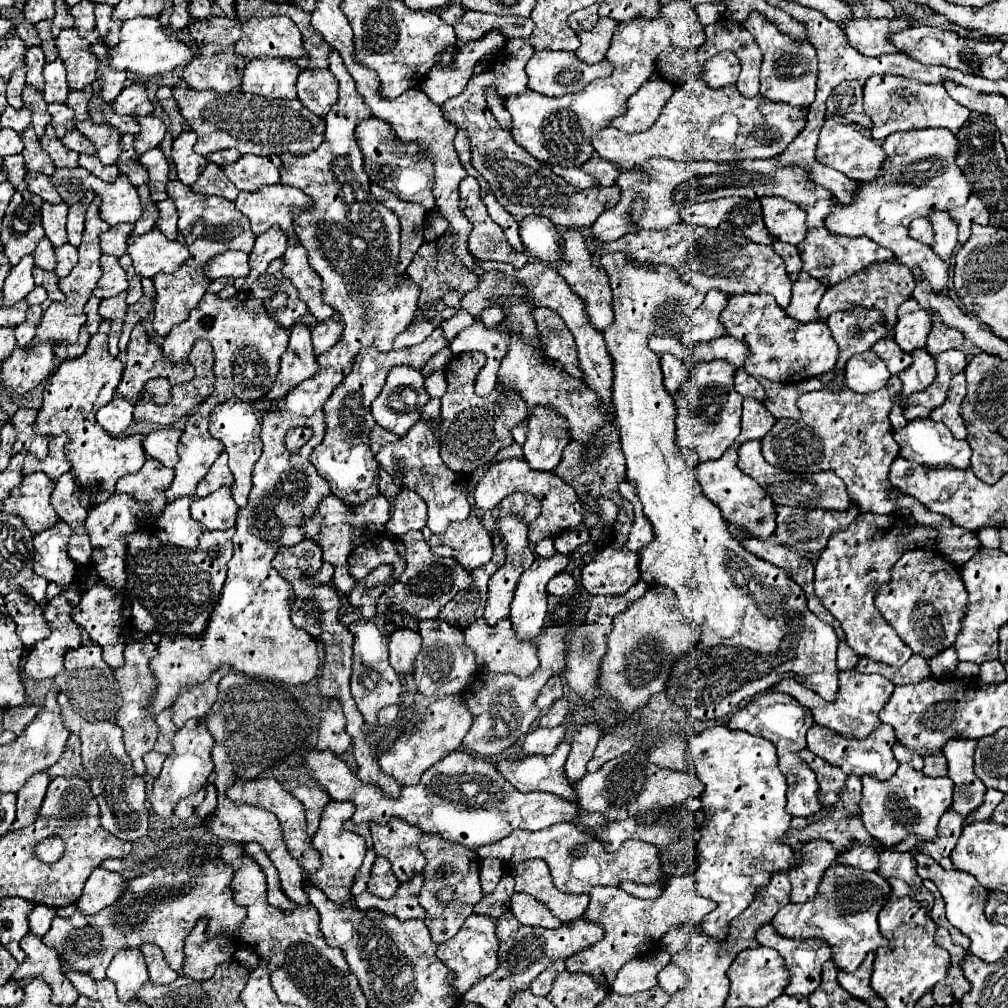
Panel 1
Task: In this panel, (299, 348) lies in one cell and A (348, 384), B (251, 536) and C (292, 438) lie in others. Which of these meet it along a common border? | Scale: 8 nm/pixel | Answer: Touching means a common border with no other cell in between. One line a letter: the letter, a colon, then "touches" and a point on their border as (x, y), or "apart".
A: apart
B: touches (296, 385)
C: apart

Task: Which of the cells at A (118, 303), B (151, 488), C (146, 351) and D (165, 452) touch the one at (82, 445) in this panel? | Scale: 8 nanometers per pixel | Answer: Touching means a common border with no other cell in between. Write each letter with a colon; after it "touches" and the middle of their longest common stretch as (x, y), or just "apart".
A: touches (107, 338)
B: touches (129, 474)
C: touches (119, 381)
D: touches (142, 448)

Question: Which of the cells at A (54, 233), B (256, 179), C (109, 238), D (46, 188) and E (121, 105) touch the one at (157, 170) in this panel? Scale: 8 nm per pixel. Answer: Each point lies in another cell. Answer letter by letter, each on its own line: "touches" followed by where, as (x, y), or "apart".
A: apart
B: apart
C: apart
D: apart
E: apart

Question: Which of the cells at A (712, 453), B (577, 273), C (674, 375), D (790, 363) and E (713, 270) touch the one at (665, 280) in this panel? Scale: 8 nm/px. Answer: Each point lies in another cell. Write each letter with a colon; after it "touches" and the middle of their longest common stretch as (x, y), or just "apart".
A: touches (675, 434)
B: touches (611, 299)
C: touches (663, 379)
D: apart
E: touches (651, 264)

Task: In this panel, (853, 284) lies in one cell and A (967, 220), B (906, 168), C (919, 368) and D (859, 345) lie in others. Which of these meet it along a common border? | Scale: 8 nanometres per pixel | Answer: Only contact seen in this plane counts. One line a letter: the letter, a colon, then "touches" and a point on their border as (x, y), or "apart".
A: apart
B: touches (908, 267)
C: apart
D: touches (851, 308)

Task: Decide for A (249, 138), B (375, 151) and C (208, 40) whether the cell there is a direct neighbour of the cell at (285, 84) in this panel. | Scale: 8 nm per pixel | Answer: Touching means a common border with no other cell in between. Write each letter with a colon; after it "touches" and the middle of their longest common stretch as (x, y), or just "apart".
A: touches (267, 97)
B: apart
C: touches (241, 75)

